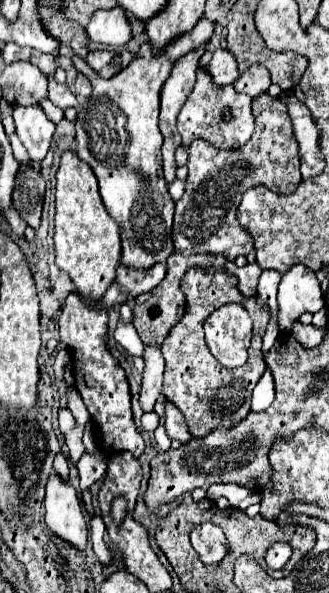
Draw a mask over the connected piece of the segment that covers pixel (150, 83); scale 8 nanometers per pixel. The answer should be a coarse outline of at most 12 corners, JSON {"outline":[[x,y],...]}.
{"outline":[[203,17],[161,57],[143,43],[111,79],[79,56],[91,97],[77,155],[121,231],[121,263],[173,253],[159,93]]}

